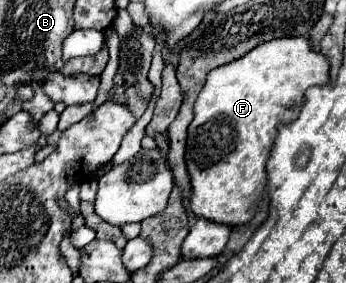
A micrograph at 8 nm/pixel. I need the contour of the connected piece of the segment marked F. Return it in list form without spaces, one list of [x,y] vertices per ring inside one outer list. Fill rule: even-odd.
[[[281,38],[265,42],[253,48],[239,60],[225,64],[217,70],[211,70],[203,90],[197,96],[193,108],[193,122],[187,132],[187,152],[185,164],[191,178],[191,196],[189,210],[197,218],[219,222],[225,226],[241,226],[251,220],[255,206],[265,196],[265,158],[269,156],[269,146],[277,134],[281,122],[297,116],[301,110],[303,94],[311,86],[325,86],[329,82],[329,64],[319,52],[311,50],[307,38]]]

